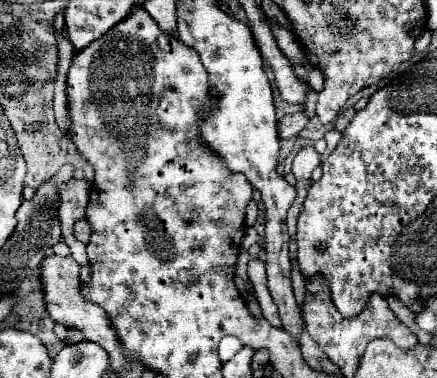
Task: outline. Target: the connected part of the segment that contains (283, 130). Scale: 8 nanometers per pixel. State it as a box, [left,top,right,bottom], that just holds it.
[279,112,309,138]

